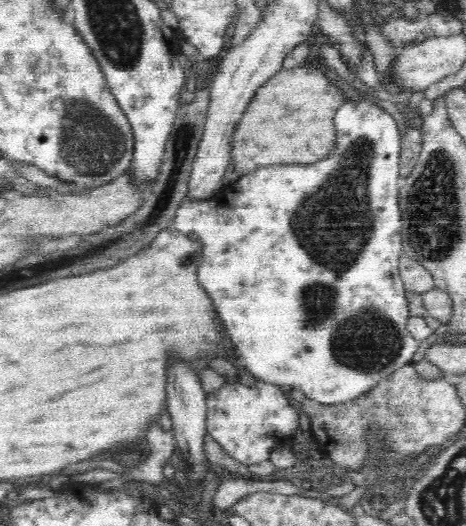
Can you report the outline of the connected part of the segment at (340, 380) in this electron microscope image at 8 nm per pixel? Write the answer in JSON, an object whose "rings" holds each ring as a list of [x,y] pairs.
{"rings":[[[348,101],[343,103],[337,111],[335,111],[335,117],[333,117],[333,124],[335,124],[335,148],[328,153],[327,159],[319,161],[319,163],[313,163],[311,165],[303,164],[275,164],[271,166],[265,166],[257,168],[257,171],[253,171],[247,175],[242,175],[235,183],[224,185],[223,189],[216,195],[217,209],[209,209],[207,211],[207,203],[197,203],[197,209],[195,209],[195,203],[187,203],[187,197],[185,196],[185,201],[179,204],[177,208],[174,227],[181,233],[187,235],[193,235],[193,233],[199,238],[202,243],[202,262],[198,267],[198,284],[205,289],[205,292],[211,296],[211,300],[215,303],[215,311],[219,311],[218,318],[222,320],[222,324],[227,327],[227,335],[231,335],[231,341],[235,343],[235,351],[239,351],[239,357],[242,357],[242,367],[246,369],[243,373],[239,373],[239,377],[233,383],[225,383],[216,391],[208,393],[206,395],[206,406],[207,406],[207,419],[206,428],[207,433],[221,445],[222,450],[228,453],[233,459],[241,462],[245,465],[253,465],[261,463],[262,461],[269,460],[271,452],[273,449],[277,449],[286,444],[291,443],[291,438],[296,429],[299,429],[300,425],[298,422],[299,411],[293,408],[293,405],[289,402],[288,390],[295,388],[303,392],[307,398],[319,402],[325,405],[335,405],[336,403],[349,402],[350,399],[355,399],[358,395],[369,391],[373,385],[379,383],[382,379],[389,377],[394,371],[397,371],[400,367],[404,365],[411,364],[411,359],[413,355],[417,353],[419,349],[419,342],[414,337],[411,337],[406,331],[406,321],[409,316],[409,308],[407,307],[407,292],[404,288],[400,271],[398,270],[399,259],[403,256],[402,253],[402,214],[400,213],[400,206],[398,205],[398,195],[400,184],[402,182],[400,177],[400,151],[402,149],[402,134],[401,134],[401,124],[400,119],[396,116],[393,108],[381,104],[379,102],[366,102],[366,101]]]}

